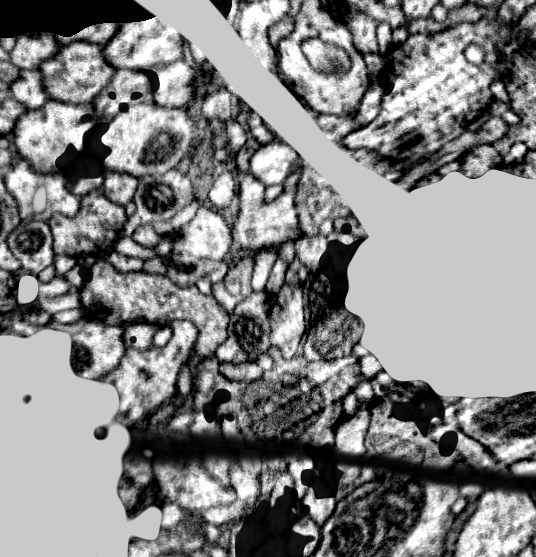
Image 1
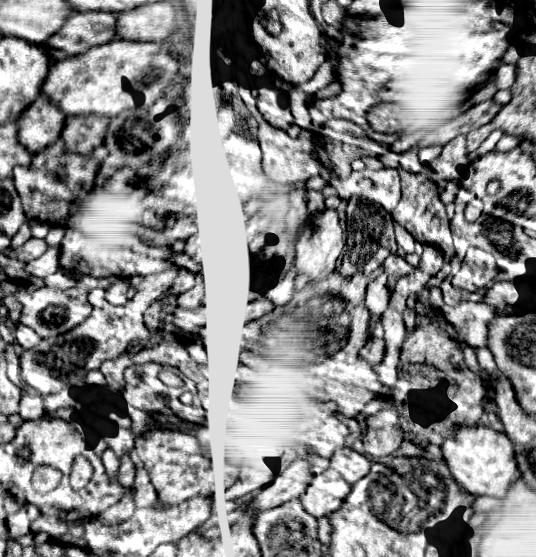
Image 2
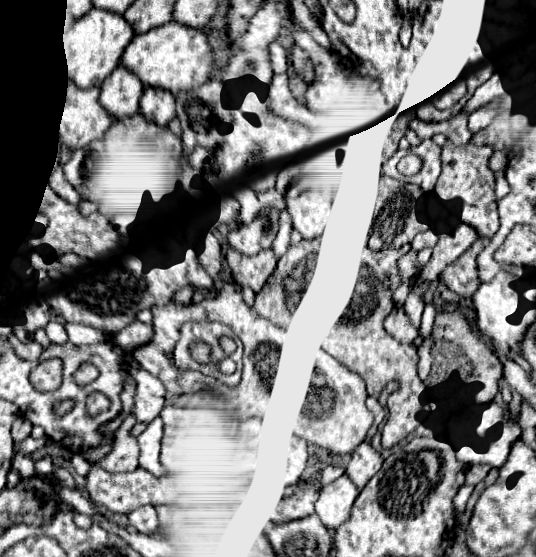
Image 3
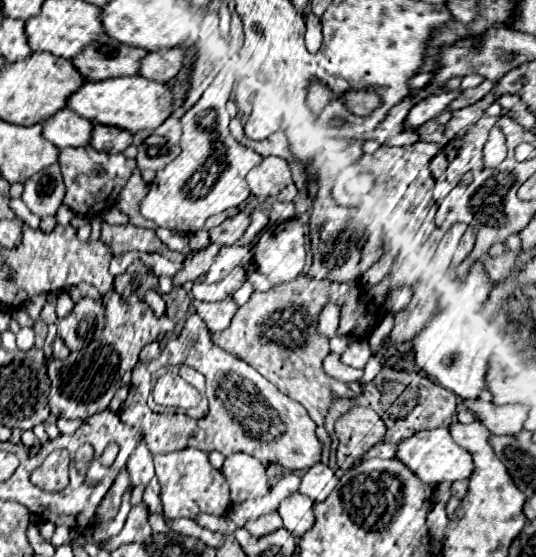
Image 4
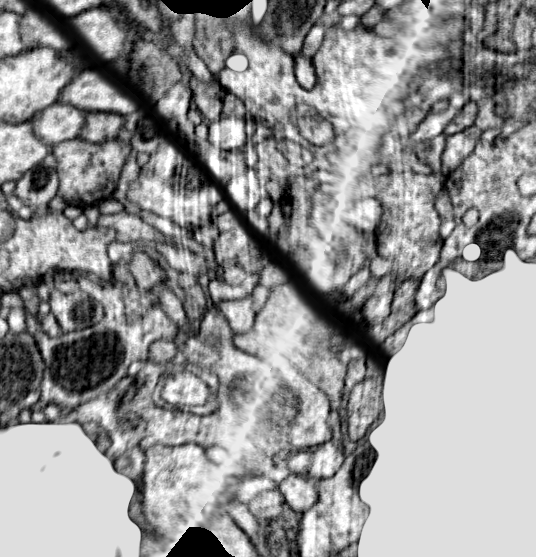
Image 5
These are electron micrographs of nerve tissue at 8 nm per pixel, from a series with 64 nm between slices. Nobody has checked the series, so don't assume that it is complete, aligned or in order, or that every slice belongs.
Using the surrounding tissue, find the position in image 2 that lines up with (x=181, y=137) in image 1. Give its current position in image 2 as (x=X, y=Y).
(x=180, y=67)

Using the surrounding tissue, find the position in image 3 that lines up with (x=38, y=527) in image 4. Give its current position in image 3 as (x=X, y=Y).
(x=26, y=428)

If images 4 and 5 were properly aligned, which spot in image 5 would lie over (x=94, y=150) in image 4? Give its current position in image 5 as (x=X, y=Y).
(x=89, y=141)

